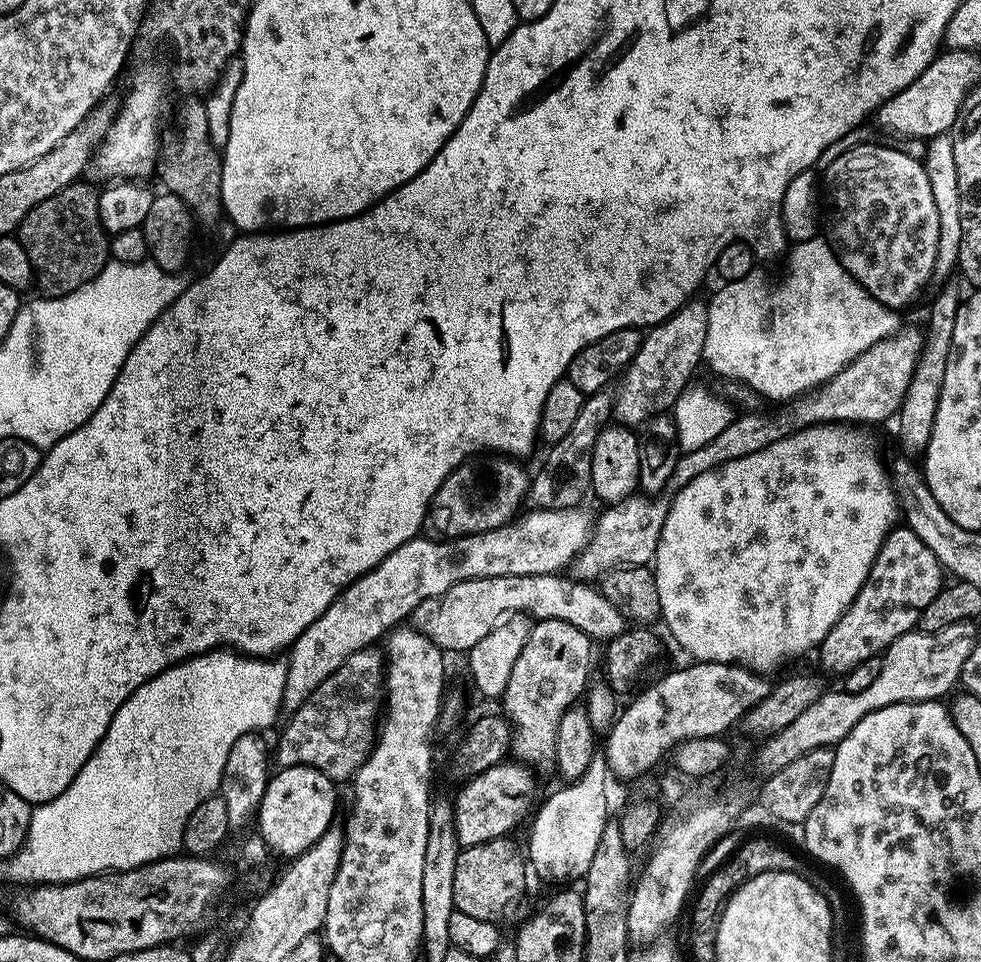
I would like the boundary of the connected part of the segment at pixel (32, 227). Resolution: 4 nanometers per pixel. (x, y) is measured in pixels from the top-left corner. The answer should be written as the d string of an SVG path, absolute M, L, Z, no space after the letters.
M84 183L66 186L54 198L38 202L19 226L18 238L26 250L26 258L30 258L35 287L40 287L45 297L65 296L78 290L78 286L95 278L110 259L110 236L98 214L97 189Z

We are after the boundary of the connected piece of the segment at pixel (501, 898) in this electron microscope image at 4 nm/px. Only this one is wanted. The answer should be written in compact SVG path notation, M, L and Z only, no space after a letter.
M507 835L482 842L481 845L461 847L458 866L454 866L456 911L470 914L474 918L499 921L500 915L523 894L528 876L530 877L530 872L521 845L519 848Z

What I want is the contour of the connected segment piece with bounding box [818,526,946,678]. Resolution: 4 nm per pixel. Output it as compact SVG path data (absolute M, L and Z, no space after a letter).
M897 526L882 542L870 574L854 602L819 644L820 664L825 673L843 677L866 658L880 656L898 638L919 625L922 612L946 584L946 571L929 546L907 526Z

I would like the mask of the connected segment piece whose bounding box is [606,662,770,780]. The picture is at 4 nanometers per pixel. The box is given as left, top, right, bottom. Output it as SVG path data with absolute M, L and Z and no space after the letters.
M692 662L689 663L689 668L680 668L677 672L668 672L661 678L657 684L652 684L645 690L641 696L636 696L628 704L628 709L621 711L619 716L615 719L614 725L607 731L608 748L606 748L606 755L608 760L608 767L613 777L621 776L624 780L632 780L635 776L640 776L643 772L648 772L660 759L667 757L673 751L676 745L688 739L706 739L708 736L723 737L727 728L734 724L739 725L743 716L756 707L764 698L766 698L770 691L770 681L767 675L759 672L753 672L751 668L741 668L739 664L709 664L707 662Z

